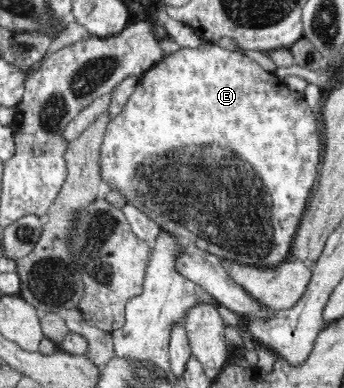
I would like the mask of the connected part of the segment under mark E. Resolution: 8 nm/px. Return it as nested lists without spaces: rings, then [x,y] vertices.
[[[205,40],[195,49],[183,47],[167,55],[165,61],[155,65],[145,73],[143,79],[138,80],[121,111],[115,117],[108,117],[97,162],[99,162],[101,181],[111,188],[119,189],[119,192],[127,197],[130,205],[145,213],[162,230],[171,232],[184,246],[193,245],[196,249],[217,255],[220,259],[241,261],[245,265],[273,266],[279,265],[281,261],[287,261],[287,257],[290,257],[289,247],[293,235],[297,233],[297,225],[301,223],[301,217],[305,214],[310,201],[309,195],[313,193],[319,161],[321,161],[321,134],[317,130],[317,120],[311,108],[301,100],[297,92],[289,89],[285,82],[240,52],[225,51],[221,46]]]

